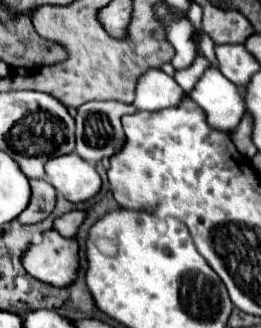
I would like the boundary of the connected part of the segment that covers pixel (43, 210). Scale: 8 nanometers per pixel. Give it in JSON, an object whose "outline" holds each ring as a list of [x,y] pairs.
{"outline":[[[29,180],[31,186],[31,200],[27,208],[19,214],[21,224],[35,224],[47,218],[55,208],[55,188],[49,186],[45,180]]]}

